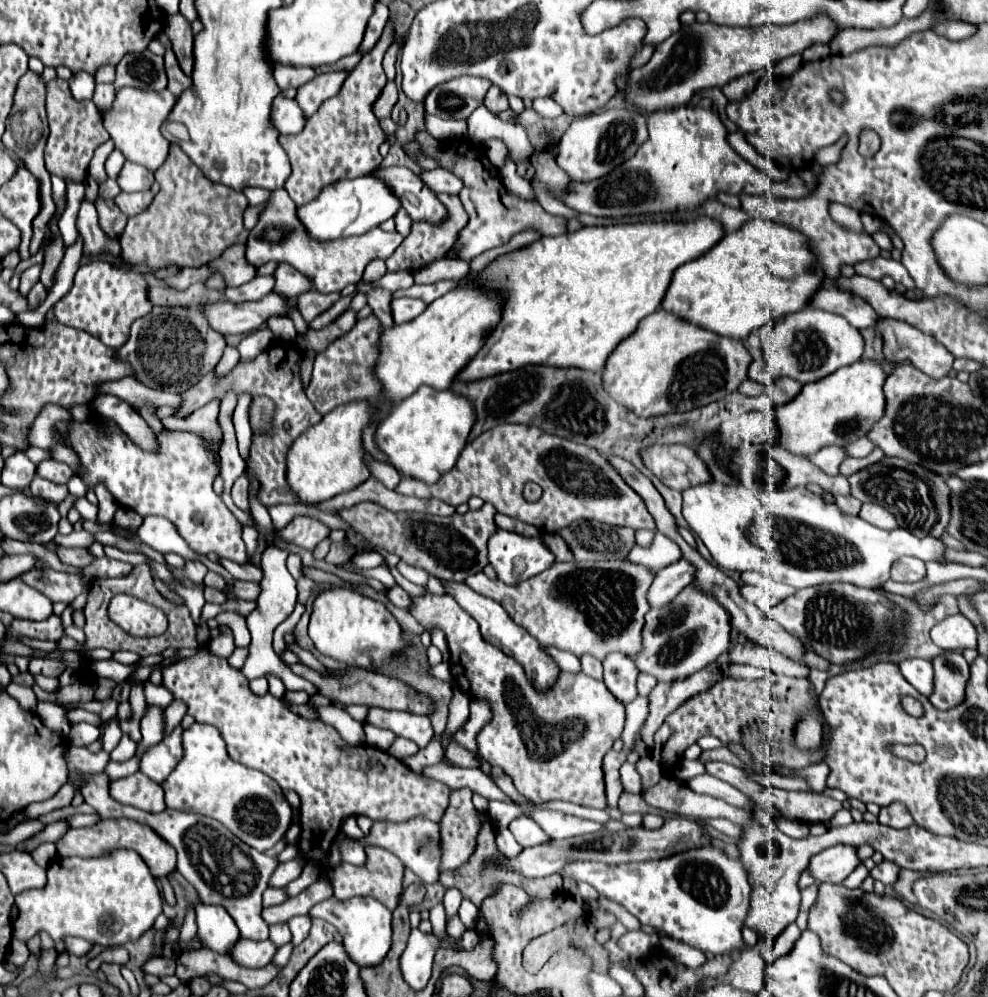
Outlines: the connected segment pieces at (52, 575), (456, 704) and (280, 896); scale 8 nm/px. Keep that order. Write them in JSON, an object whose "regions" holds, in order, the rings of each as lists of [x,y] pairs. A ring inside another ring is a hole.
{"regions":[[[[46,567],[44,571],[30,569],[20,579],[30,587],[34,587],[36,591],[44,593],[52,603],[62,601],[70,605],[82,593],[82,581],[76,575],[58,573],[52,567]]],[[[454,691],[454,699],[450,703],[450,717],[446,725],[448,733],[450,729],[458,729],[458,725],[464,723],[464,719],[468,717],[468,703],[470,703],[470,697],[464,691]]],[[[268,887],[268,889],[264,891],[264,907],[278,905],[278,903],[282,903],[282,901],[286,901],[286,899],[288,899],[286,887]]]]}

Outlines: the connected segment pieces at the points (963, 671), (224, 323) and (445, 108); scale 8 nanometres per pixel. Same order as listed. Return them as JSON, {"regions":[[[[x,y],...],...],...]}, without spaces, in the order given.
{"regions":[[[[946,651],[932,661],[936,675],[936,691],[930,701],[936,709],[952,709],[964,701],[964,685],[970,677],[970,665],[960,651]]],[[[270,293],[262,301],[244,301],[244,303],[230,303],[218,301],[204,307],[204,317],[208,325],[222,333],[222,335],[246,335],[256,331],[270,315],[286,315],[288,307],[294,307],[294,299],[282,301],[278,295]]],[[[480,77],[452,79],[434,87],[424,101],[426,113],[438,115],[442,119],[468,119],[474,109],[482,105],[482,99],[492,83]]]]}

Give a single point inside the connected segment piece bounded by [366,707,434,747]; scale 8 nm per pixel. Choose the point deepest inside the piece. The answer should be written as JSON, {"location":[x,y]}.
{"location":[416,727]}

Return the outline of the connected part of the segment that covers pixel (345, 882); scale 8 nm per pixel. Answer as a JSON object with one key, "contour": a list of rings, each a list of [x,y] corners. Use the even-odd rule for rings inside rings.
{"contour":[[[368,847],[366,849],[368,861],[360,867],[356,865],[348,865],[342,863],[340,867],[330,871],[330,879],[332,879],[332,887],[334,887],[334,897],[344,901],[348,897],[356,897],[356,895],[370,895],[374,899],[378,899],[380,903],[384,903],[388,909],[396,909],[398,905],[398,895],[402,891],[402,873],[404,873],[404,865],[400,863],[400,859],[396,859],[392,853],[380,849],[380,847]]]}

